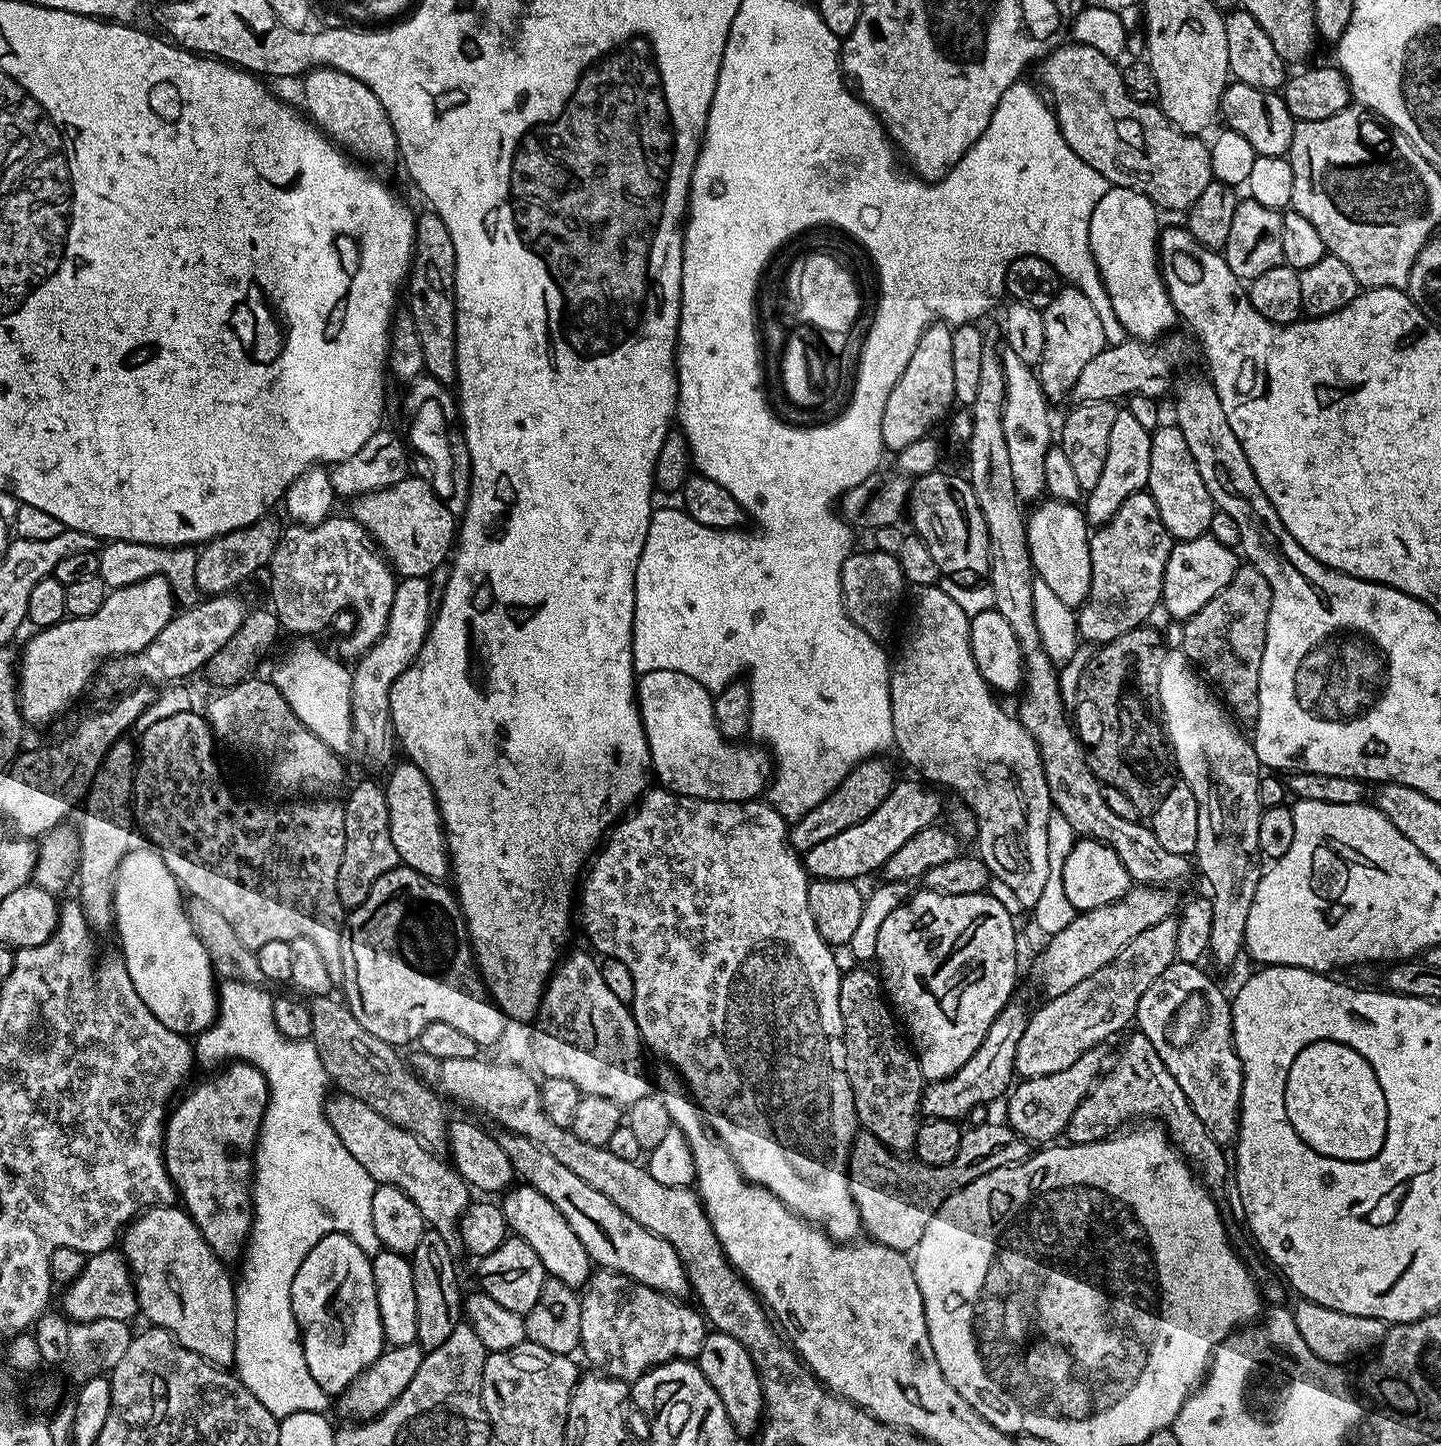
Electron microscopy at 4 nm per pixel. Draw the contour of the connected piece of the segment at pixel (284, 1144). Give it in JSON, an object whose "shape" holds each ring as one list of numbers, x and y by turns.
{"shape":[[224,982,218,988,218,1015,216,1021,205,1030,199,1033,194,1040,194,1051,196,1053,197,1065,202,1069,212,1068,208,1070,216,1070,221,1066,227,1065,229,1062,243,1062,252,1064,262,1073,268,1083,268,1108,264,1112,264,1117,260,1123,260,1134,256,1138,256,1146,254,1149,254,1175,252,1177,252,1231,248,1233,248,1242,244,1245,242,1253,242,1261,244,1265,240,1268,240,1280,235,1281,236,1285,236,1359,234,1361,235,1375,240,1377,240,1381,246,1386,246,1390,250,1390,250,1394,254,1394,254,1398,258,1398,258,1402,262,1402,262,1406,266,1406,266,1410,270,1410,270,1414,274,1414,277,1418,283,1418,294,1414,295,1412,322,1412,327,1413,329,1393,322,1390,322,1386,318,1386,318,1382,314,1382,314,1378,310,1374,310,1366,306,1366,306,1354,304,1353,304,1344,300,1340,300,1327,296,1324,294,1318,294,1310,292,1309,292,1299,290,1298,290,1286,294,1282,294,1274,298,1274,298,1266,302,1266,302,1262,306,1258,306,1254,310,1254,310,1250,314,1250,314,1246,318,1246,318,1242,323,1236,329,1236,331,1232,341,1232,348,1235,353,1242,357,1244,369,1258,377,1256,380,1251,380,1239,378,1233,374,1230,374,1214,370,1211,370,1202,374,1202,374,1190,376,1189,376,1181,370,1178,370,1174,366,1174,366,1170,362,1166,362,1162,358,1162,358,1158,354,1158,354,1154,350,1154,350,1150,346,1150,346,1146,342,1146,342,1142,338,1138,338,1134,334,1134,334,1130,330,1126,330,1122,324,1113,324,1105,330,1095,330,1081,326,1070,322,1066,322,1058,318,1058,318,1050,313,1046,311,1039,306,1040,288,1040,282,1034,282,1030,278,1030,278,1026,274,1026,274,1006,272,1005,273,993,267,992,267,987,259,984,242,984,239,982]]}

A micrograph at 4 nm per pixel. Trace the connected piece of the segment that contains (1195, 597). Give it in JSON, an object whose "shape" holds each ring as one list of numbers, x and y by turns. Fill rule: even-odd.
{"shape":[[1210,534,1193,540,1173,543,1170,558,1166,562,1166,574,1162,582,1162,608,1165,608,1177,622,1189,620,1214,594,1218,594,1234,578,1238,567,1237,553,1222,546]]}

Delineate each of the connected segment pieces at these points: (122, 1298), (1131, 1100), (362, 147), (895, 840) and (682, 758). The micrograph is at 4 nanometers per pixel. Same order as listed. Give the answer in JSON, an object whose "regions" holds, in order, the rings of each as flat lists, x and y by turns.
{"regions":[[[115,1247,91,1253,85,1259,82,1274,78,1274,76,1281,67,1285,63,1292,64,1308,62,1307,62,1312,72,1322,88,1323,102,1318,114,1318,128,1322,132,1320,132,1315,140,1312,136,1286,132,1274,128,1270,128,1262,124,1258,123,1251,117,1250]],[[1138,1030,1129,1031,1124,1038,1124,1045,1117,1050,1112,1065,1110,1060,1106,1071,1089,1090,1088,1096,1078,1102,1078,1110,1070,1114,1070,1122,1062,1133,1063,1139,1069,1144,1089,1144,1095,1140,1106,1140,1117,1130,1123,1129,1123,1124,1131,1116,1155,1118,1168,1133,1180,1155,1188,1161,1188,1167,1200,1183,1209,1192,1219,1194,1224,1183,1227,1180,1229,1183,1230,1180,1230,1160,1229,1157,1228,1160,1224,1157,1225,1149,1214,1142,1214,1138,1210,1138,1206,1126,1202,1126,1198,1114,1194,1114,1190,1102,1186,1102,1182,1086,1174,1082,1174,1074,1166,1070,1166,1062,1162,1062,1154,1046,1150,1046,1150,1038,1146,1038,1146,1034]],[[323,66,308,69,302,77,302,83,303,111,333,144,343,148,357,161,369,165,397,163,400,148,396,144,394,126,390,126,390,118,382,102,378,102,378,94,374,94,370,86,358,82,358,78,342,70]],[[904,780,901,784,900,781,893,783,892,793,884,799,882,806,878,806,878,810,874,810,874,814,870,814,870,818,850,826,850,830,842,830,842,834,834,834,834,838,826,838,826,842,818,842,818,846,810,846,810,850,802,856,802,863,809,877,812,880,856,882,861,879,859,876,879,873,886,858,890,858,894,850,902,850,903,844,909,838,914,838,918,830,937,823,940,800,931,792,931,787,920,784,915,784,912,780]],[[654,670,639,677,636,685,636,702,640,706,640,717,648,743,648,758,651,771,661,785,679,796,721,800,722,802,744,802,755,800,767,789,774,775,774,761,763,747,751,748,748,742,733,742,718,730,712,705,713,693,708,692,694,678,678,674,674,670]]]}

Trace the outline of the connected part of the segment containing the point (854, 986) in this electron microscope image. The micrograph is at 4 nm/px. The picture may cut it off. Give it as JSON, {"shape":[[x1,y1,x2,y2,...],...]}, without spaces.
{"shape":[[852,968,840,977,838,1006,842,1010,846,1046,844,1069,850,1082,859,1127,874,1134,878,1142,893,1152,908,1154,916,1147,916,1116,920,1112,926,1081,920,1061,902,1035,897,1017,882,991,881,977,873,969,872,972,868,968]]}

